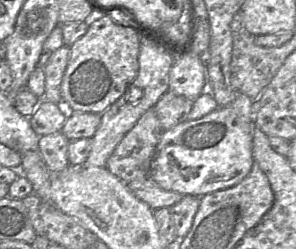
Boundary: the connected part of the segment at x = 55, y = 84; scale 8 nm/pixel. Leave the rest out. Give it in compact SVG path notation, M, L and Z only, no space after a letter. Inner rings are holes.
M63 45L53 51L43 71L45 74L45 93L42 99L62 105L61 83L70 56L70 46Z

